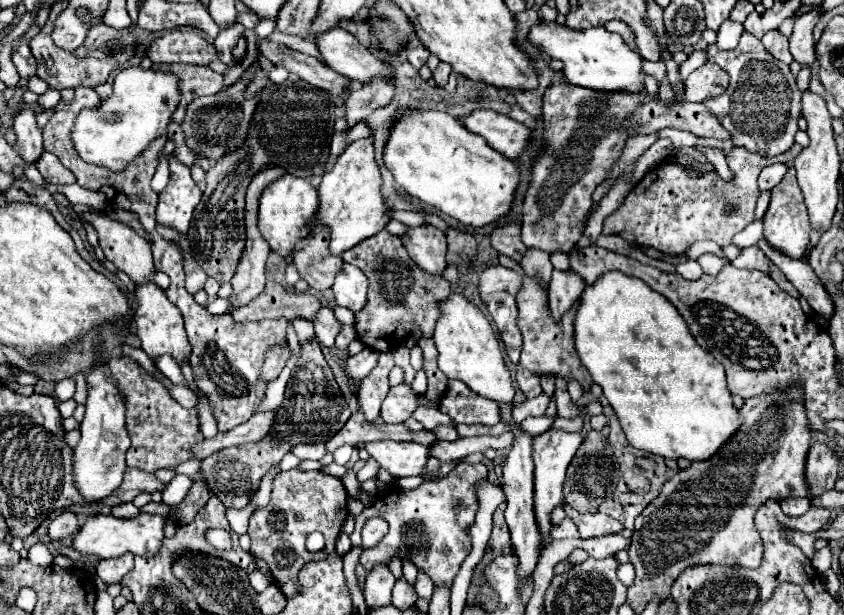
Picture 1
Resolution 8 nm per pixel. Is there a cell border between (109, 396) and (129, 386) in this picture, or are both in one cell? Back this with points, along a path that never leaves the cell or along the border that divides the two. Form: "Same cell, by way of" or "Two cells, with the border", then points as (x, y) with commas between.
Two cells, with the border (106, 365), (107, 371), (111, 374), (112, 382), (115, 383), (121, 392), (126, 407), (125, 427), (131, 440), (130, 447)

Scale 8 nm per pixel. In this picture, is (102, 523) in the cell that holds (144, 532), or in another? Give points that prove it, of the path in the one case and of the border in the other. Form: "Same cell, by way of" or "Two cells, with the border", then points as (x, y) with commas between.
Same cell, by way of (125, 531)

